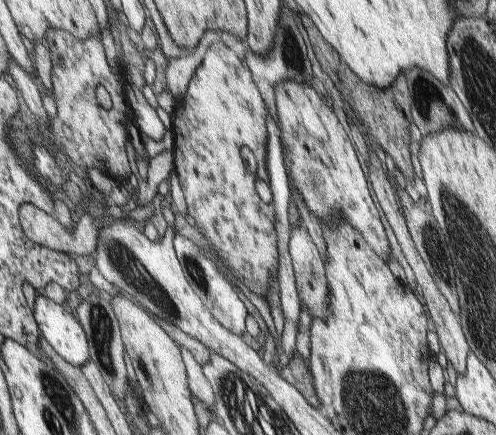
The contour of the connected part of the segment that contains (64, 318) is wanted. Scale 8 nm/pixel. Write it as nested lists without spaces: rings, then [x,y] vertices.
[[[39,293],[35,297],[33,312],[42,337],[66,363],[81,367],[93,357],[90,338],[83,334],[76,317],[60,304]]]

